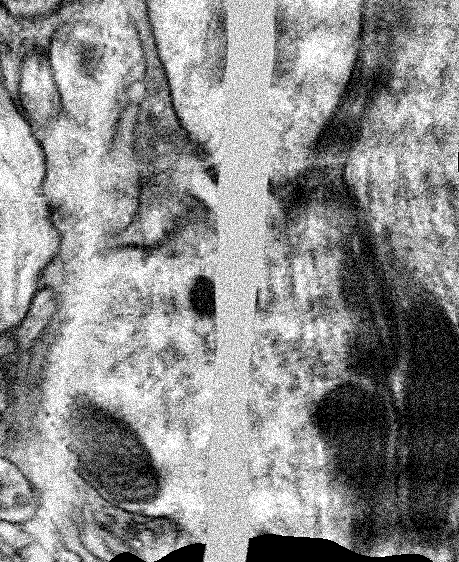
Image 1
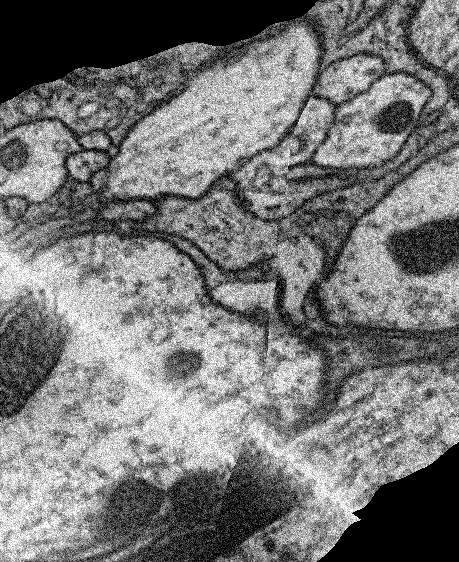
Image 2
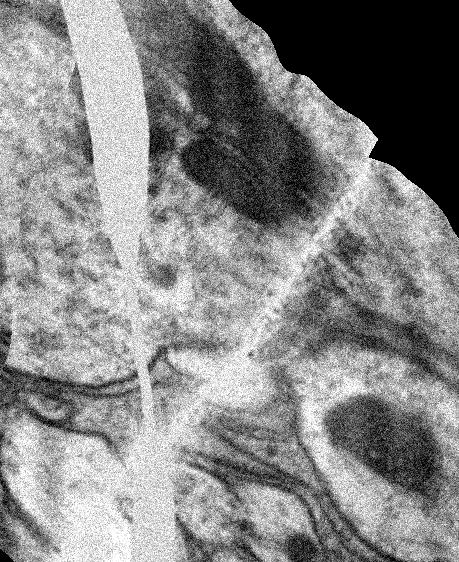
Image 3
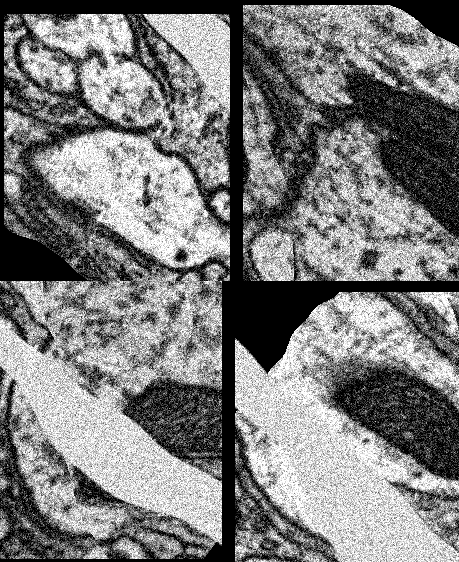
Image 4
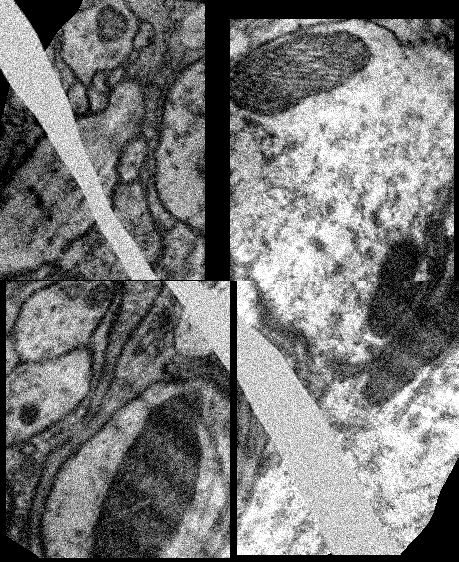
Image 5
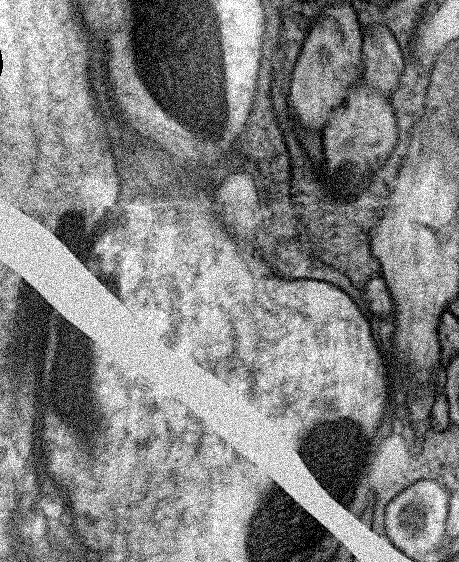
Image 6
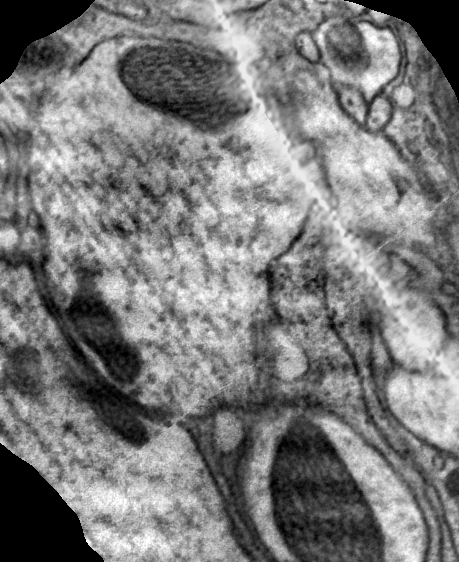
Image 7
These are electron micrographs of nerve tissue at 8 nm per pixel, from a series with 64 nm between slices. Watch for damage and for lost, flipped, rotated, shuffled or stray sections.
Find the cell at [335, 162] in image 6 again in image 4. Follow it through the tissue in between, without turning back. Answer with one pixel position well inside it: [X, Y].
[125, 92]

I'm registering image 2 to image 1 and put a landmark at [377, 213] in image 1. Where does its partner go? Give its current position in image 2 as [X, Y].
[326, 427]

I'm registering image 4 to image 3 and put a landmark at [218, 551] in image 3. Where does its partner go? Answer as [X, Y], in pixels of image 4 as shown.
[81, 89]

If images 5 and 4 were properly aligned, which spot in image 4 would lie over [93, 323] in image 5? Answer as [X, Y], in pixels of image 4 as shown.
[139, 68]

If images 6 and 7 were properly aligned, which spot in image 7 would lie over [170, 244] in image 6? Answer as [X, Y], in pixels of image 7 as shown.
[199, 358]

